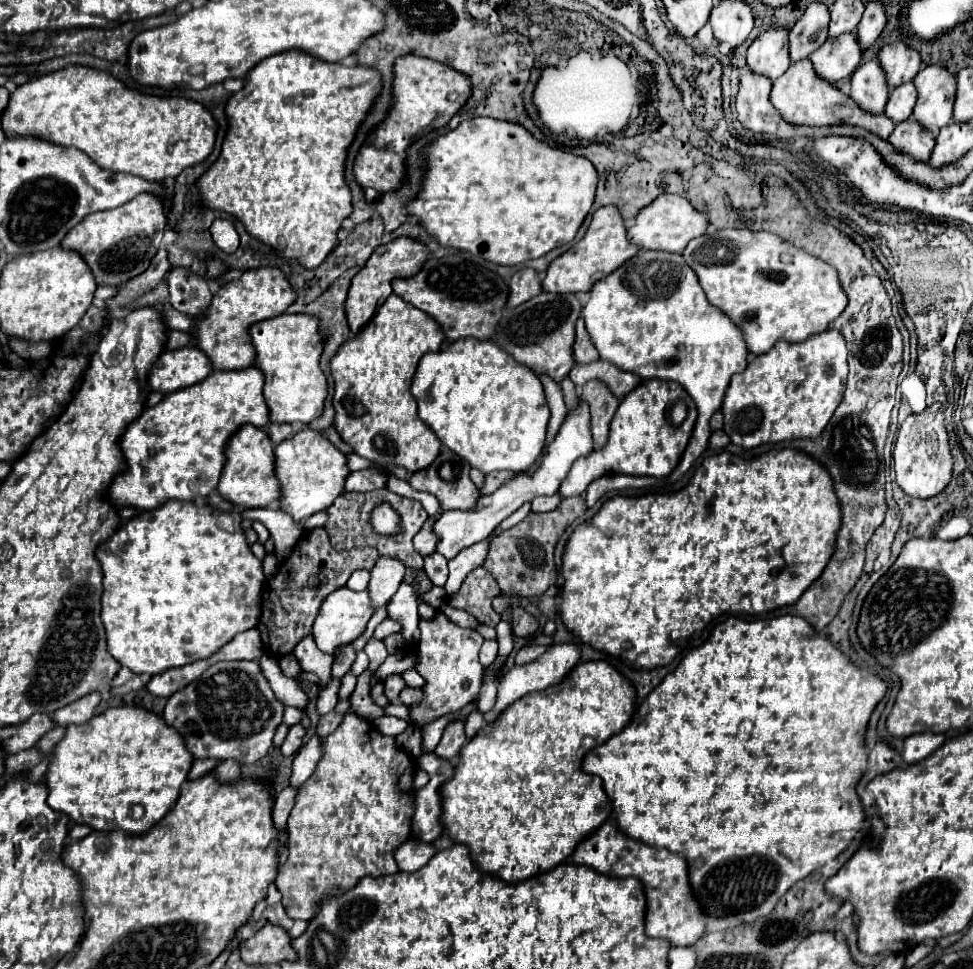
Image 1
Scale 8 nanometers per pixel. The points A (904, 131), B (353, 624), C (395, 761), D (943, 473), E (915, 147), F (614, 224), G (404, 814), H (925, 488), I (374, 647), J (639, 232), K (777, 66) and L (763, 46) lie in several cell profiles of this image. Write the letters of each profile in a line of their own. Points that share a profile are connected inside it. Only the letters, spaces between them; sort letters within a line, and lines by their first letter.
A E
B
C G
D H
F
I
J
K L

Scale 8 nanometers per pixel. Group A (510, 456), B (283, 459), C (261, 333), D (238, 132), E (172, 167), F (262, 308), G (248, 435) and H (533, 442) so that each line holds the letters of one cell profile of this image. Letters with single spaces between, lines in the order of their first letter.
A H
B
C
D
E
F
G

